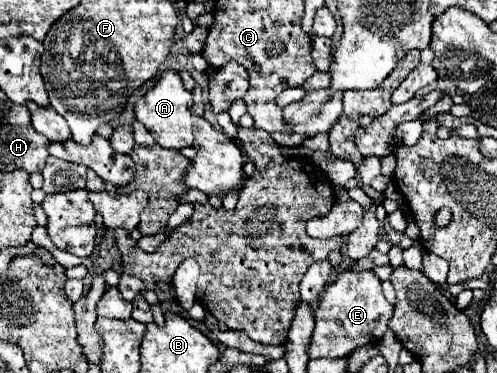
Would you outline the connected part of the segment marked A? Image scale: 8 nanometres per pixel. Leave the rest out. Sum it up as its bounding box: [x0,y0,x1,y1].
[135,71,193,149]

